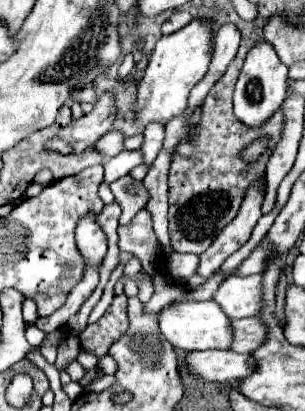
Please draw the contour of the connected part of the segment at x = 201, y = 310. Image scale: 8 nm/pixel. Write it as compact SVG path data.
M185 300L185 302L175 302L159 312L159 330L163 338L179 350L209 350L209 348L219 348L227 350L231 346L231 320L223 316L221 308L213 302L195 302L195 300Z

